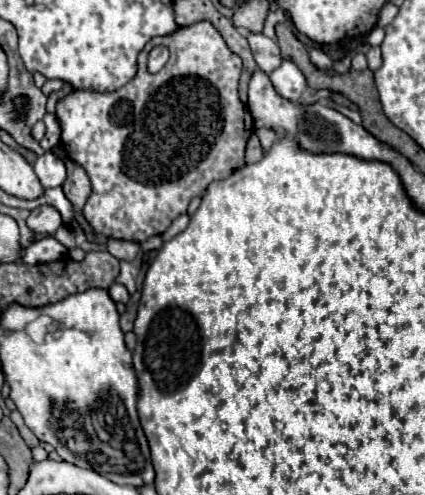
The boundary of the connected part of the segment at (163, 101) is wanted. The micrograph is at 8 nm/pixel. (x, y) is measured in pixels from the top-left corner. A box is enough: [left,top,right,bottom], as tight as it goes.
[57,21,253,243]

